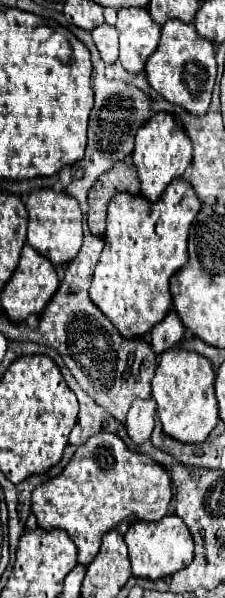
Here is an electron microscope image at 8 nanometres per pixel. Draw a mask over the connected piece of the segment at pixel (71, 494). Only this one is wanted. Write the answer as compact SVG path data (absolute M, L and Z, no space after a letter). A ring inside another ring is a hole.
M108 431L90 437L84 445L76 449L74 457L56 479L46 481L32 491L32 511L38 519L38 527L44 531L64 529L76 543L78 563L82 565L88 565L96 557L104 533L108 533L110 529L124 533L138 519L160 521L168 513L170 501L172 501L172 483L168 471L160 463L156 463L150 455L130 451L118 435Z

